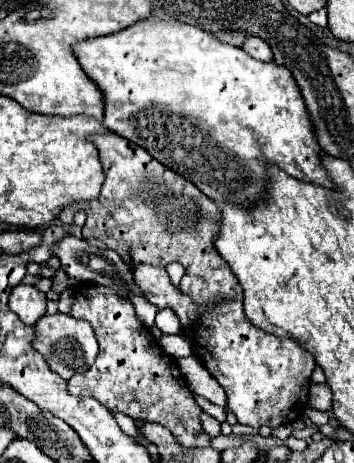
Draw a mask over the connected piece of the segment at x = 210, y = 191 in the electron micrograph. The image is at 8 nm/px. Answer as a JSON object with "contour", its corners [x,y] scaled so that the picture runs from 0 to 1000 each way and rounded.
{"contour":[[[441,39],[384,48],[328,73],[220,86],[203,108],[232,151],[288,199],[288,268],[424,328],[469,363],[531,384],[588,428],[701,445],[723,423],[746,419],[751,376],[734,354],[757,346],[831,384],[904,402],[938,397],[904,354],[910,320],[887,298],[853,203],[814,147],[729,134],[684,104],[633,95],[559,56]]]}

